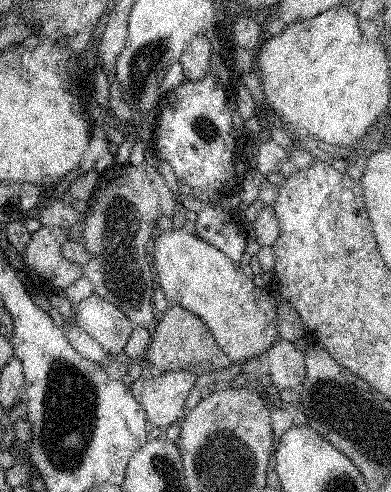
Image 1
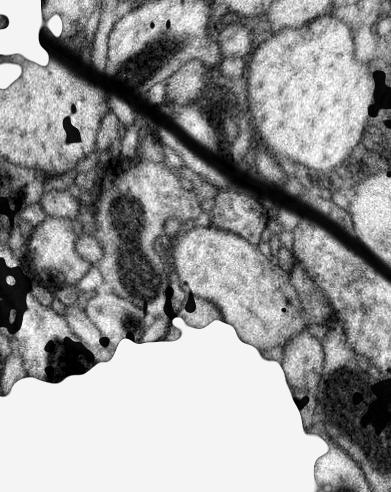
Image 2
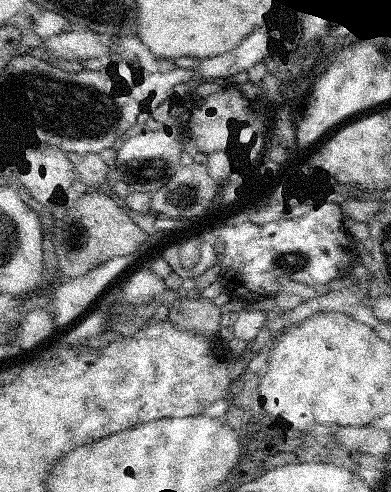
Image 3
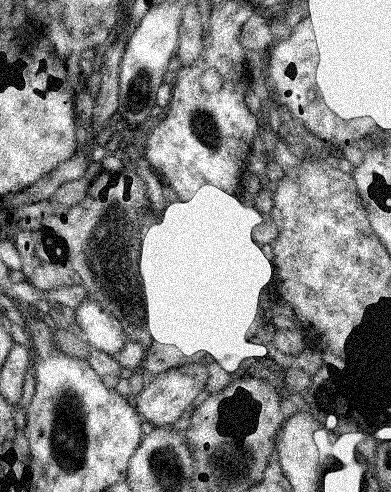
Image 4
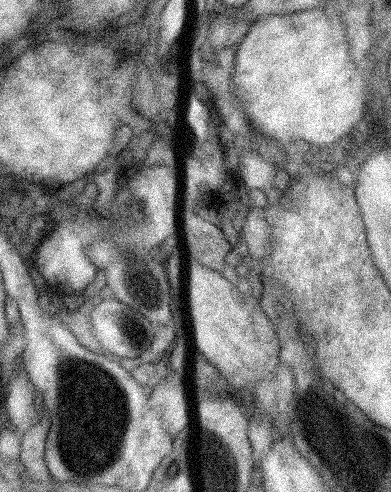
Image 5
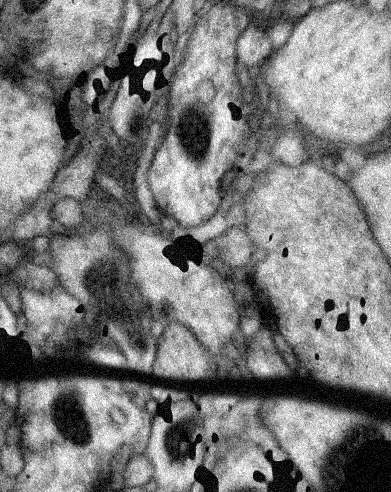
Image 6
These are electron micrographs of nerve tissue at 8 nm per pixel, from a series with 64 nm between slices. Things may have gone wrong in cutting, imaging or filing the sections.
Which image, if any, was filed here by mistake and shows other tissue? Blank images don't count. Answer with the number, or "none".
none

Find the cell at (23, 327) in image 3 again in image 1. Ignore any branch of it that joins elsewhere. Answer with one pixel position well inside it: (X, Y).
(287, 365)

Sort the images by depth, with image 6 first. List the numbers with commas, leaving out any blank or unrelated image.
6, 4, 1, 2, 5, 3

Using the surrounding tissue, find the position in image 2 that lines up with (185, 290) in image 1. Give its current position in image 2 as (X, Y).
(201, 276)

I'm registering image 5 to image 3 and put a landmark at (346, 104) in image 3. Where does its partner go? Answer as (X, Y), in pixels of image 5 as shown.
(33, 137)

